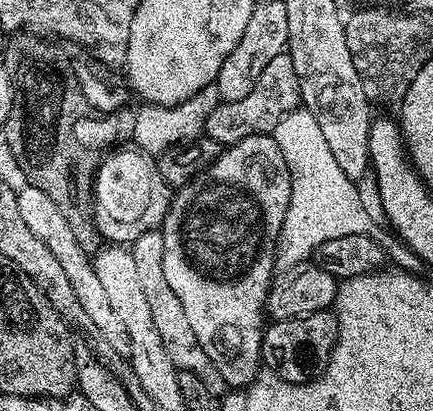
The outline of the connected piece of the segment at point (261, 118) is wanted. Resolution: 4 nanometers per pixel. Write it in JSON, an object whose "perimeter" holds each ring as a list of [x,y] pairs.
{"perimeter":[[[284,52],[273,56],[261,76],[257,76],[257,84],[249,92],[249,96],[232,102],[220,101],[219,106],[208,115],[206,122],[206,137],[219,142],[226,148],[245,140],[245,136],[254,134],[271,134],[277,128],[279,119],[300,105],[299,81],[297,72],[293,72],[293,60],[290,54]]]}

